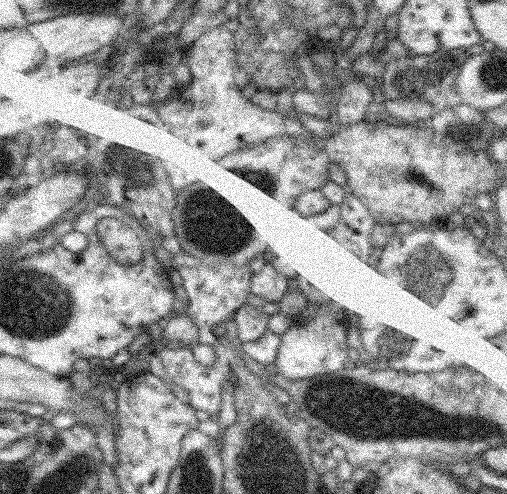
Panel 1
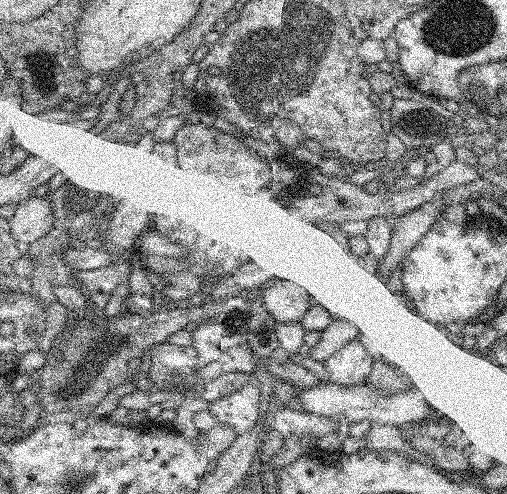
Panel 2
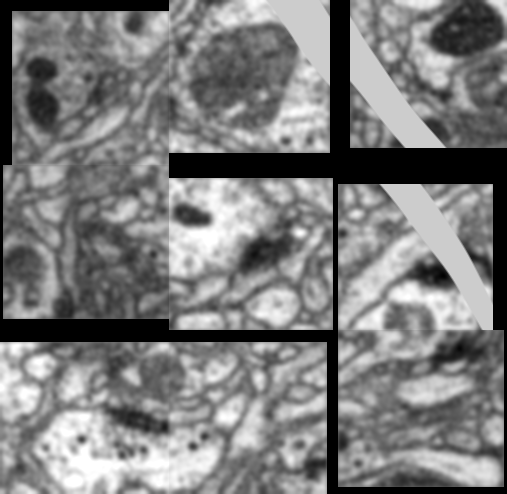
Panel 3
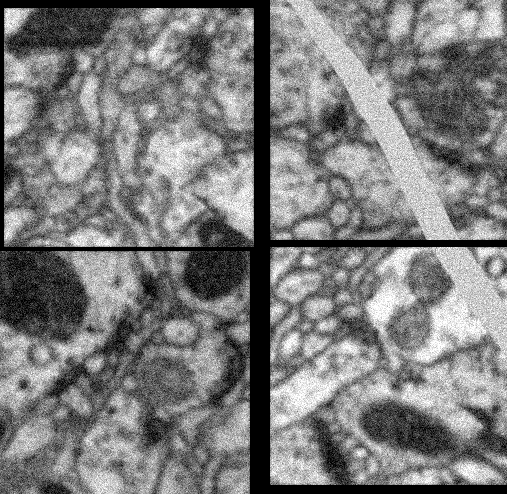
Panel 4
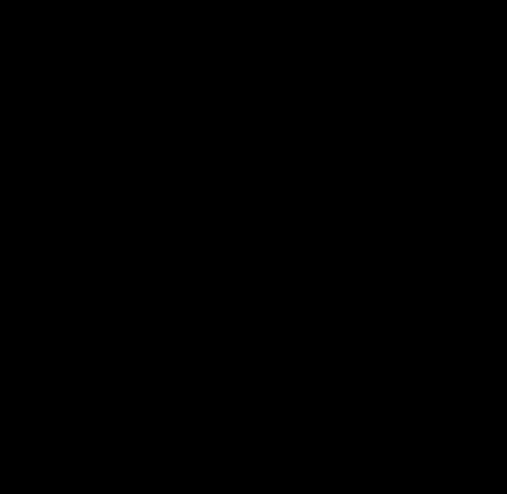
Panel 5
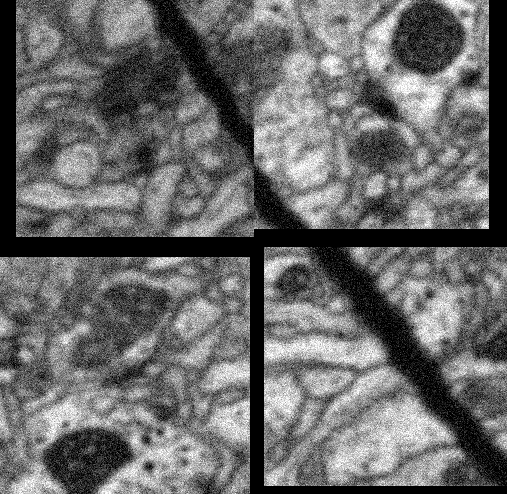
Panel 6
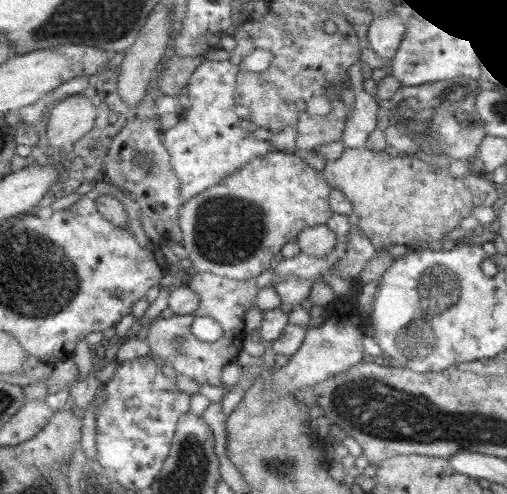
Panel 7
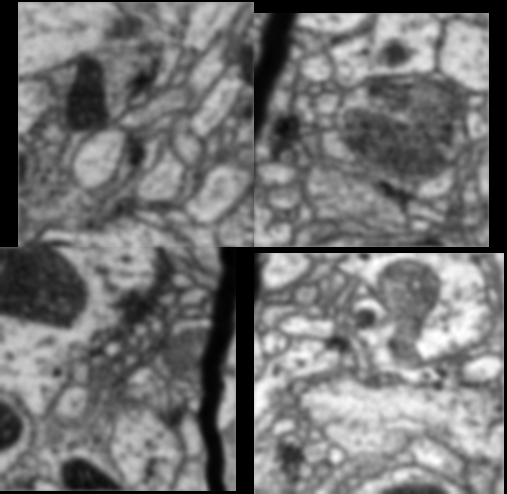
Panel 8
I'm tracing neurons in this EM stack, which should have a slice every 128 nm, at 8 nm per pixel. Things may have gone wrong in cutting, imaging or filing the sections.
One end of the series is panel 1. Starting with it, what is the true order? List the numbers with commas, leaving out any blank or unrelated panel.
1, 7, 4, 8, 3, 2, 6

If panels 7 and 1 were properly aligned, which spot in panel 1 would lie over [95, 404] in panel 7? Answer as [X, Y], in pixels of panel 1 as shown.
[102, 424]

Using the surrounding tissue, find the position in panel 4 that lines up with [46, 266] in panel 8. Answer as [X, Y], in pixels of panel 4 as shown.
[54, 277]

